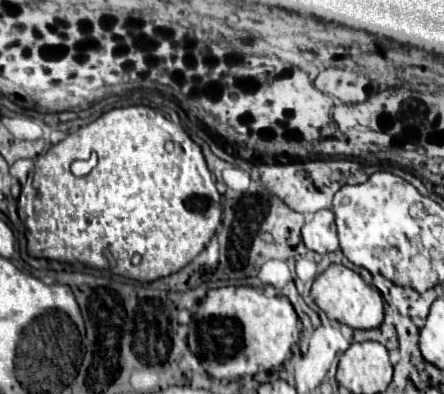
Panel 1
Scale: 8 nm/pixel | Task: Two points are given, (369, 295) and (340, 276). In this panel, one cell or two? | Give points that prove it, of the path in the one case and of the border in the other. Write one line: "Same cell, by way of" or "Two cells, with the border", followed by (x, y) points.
Same cell, by way of (360, 289)

